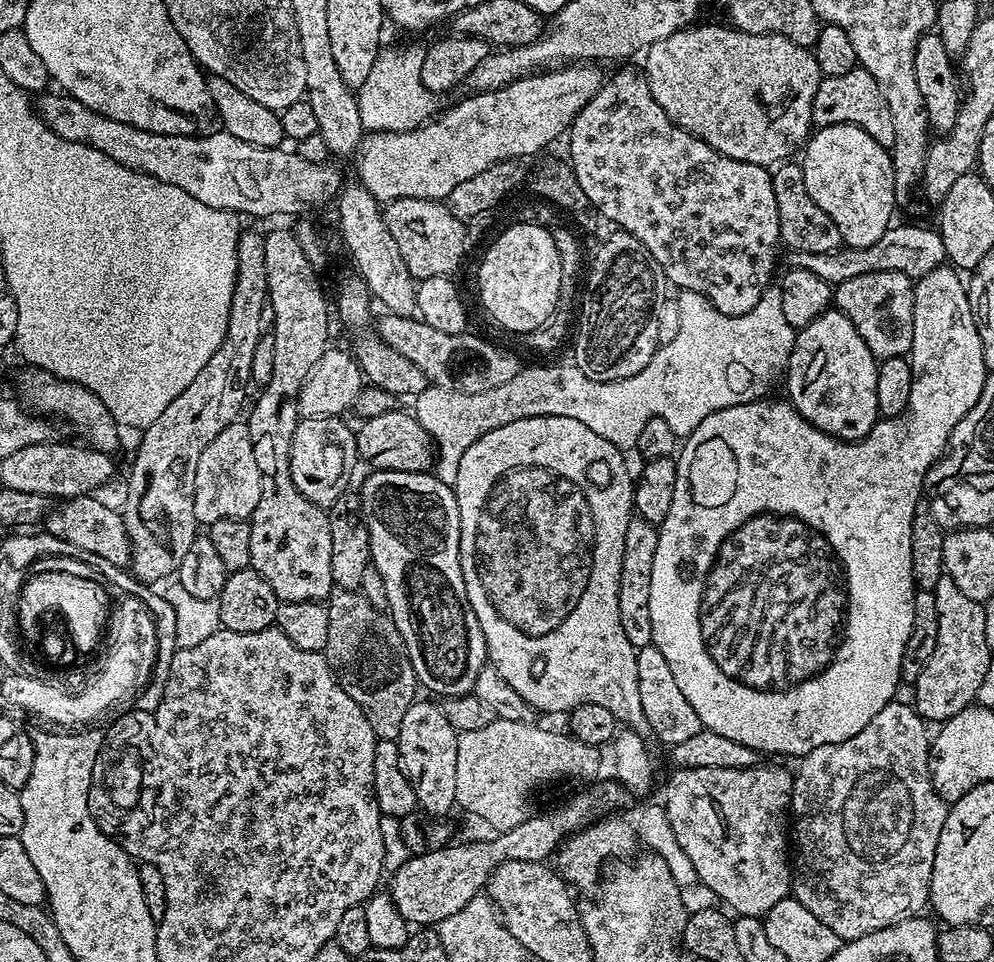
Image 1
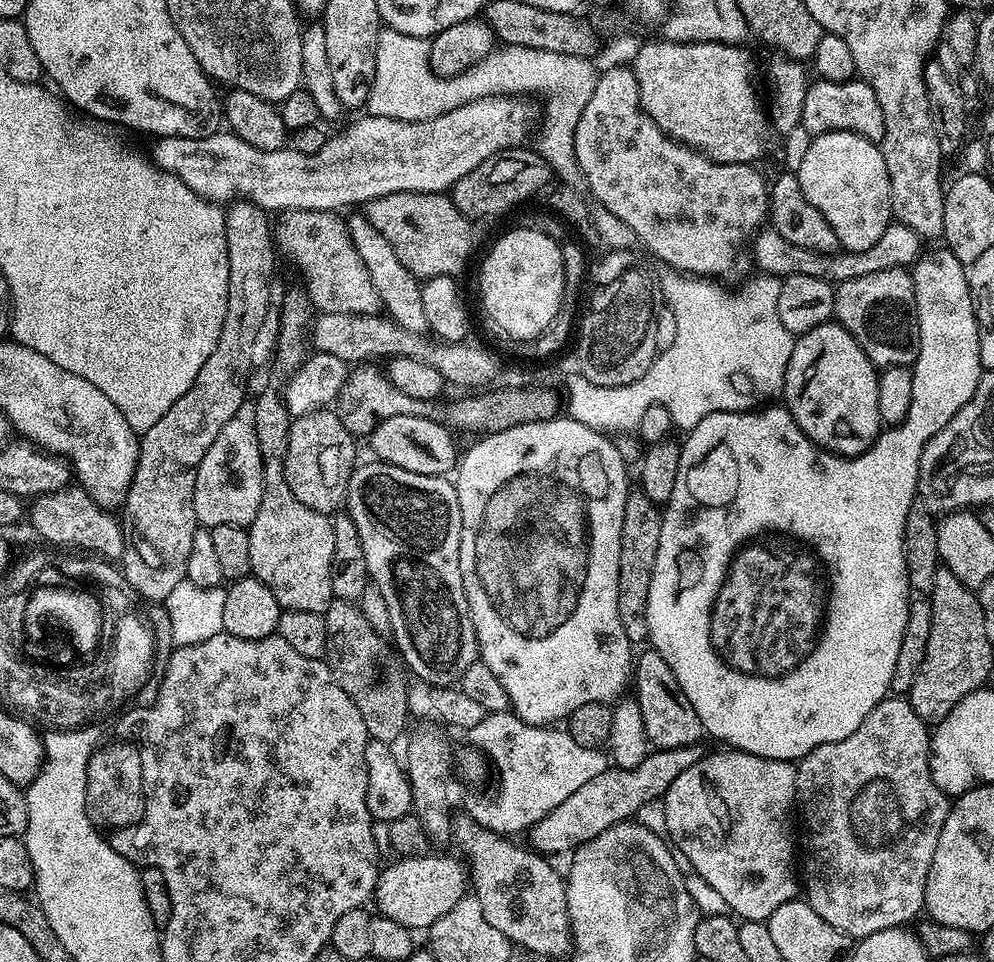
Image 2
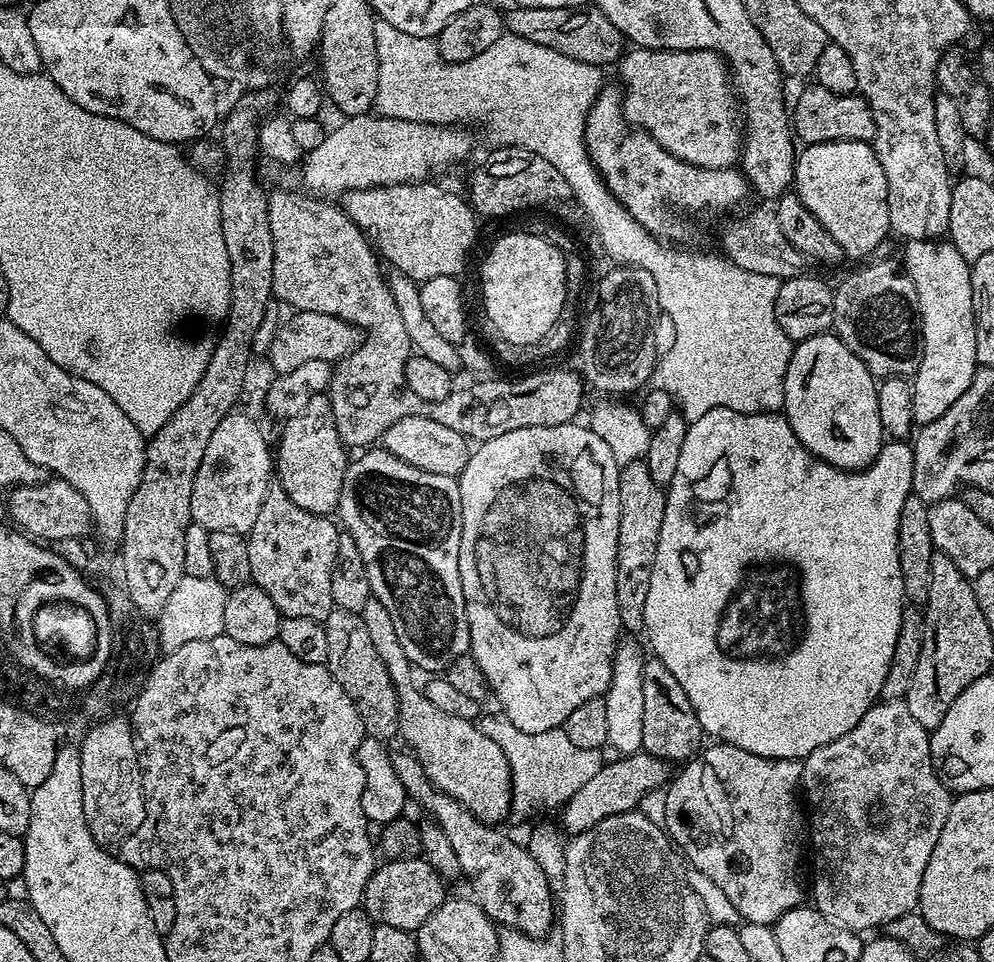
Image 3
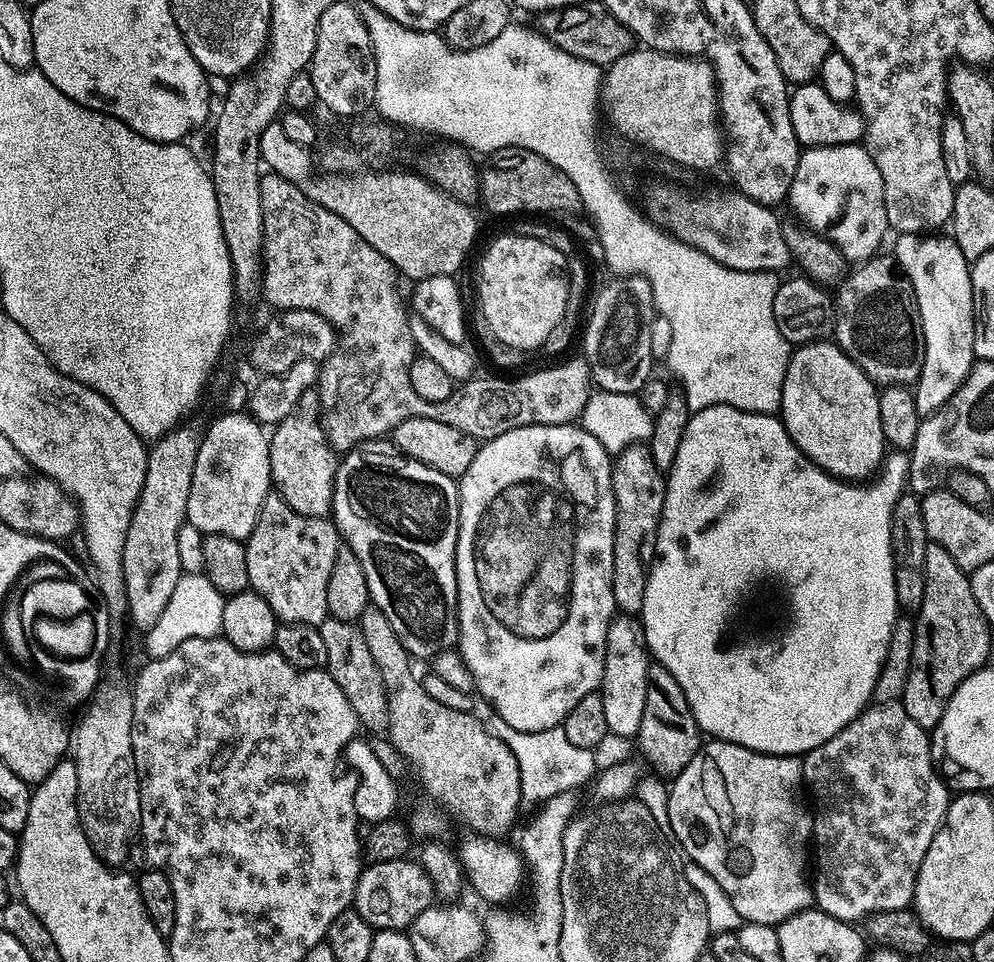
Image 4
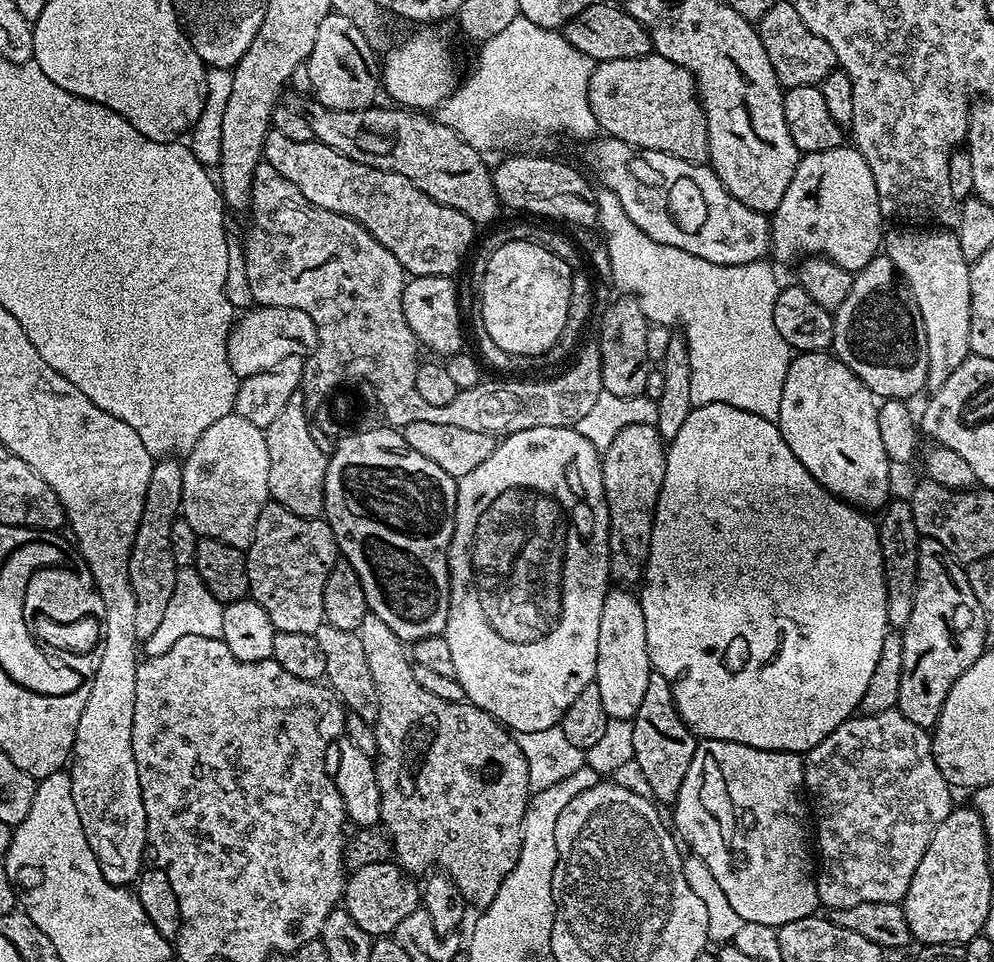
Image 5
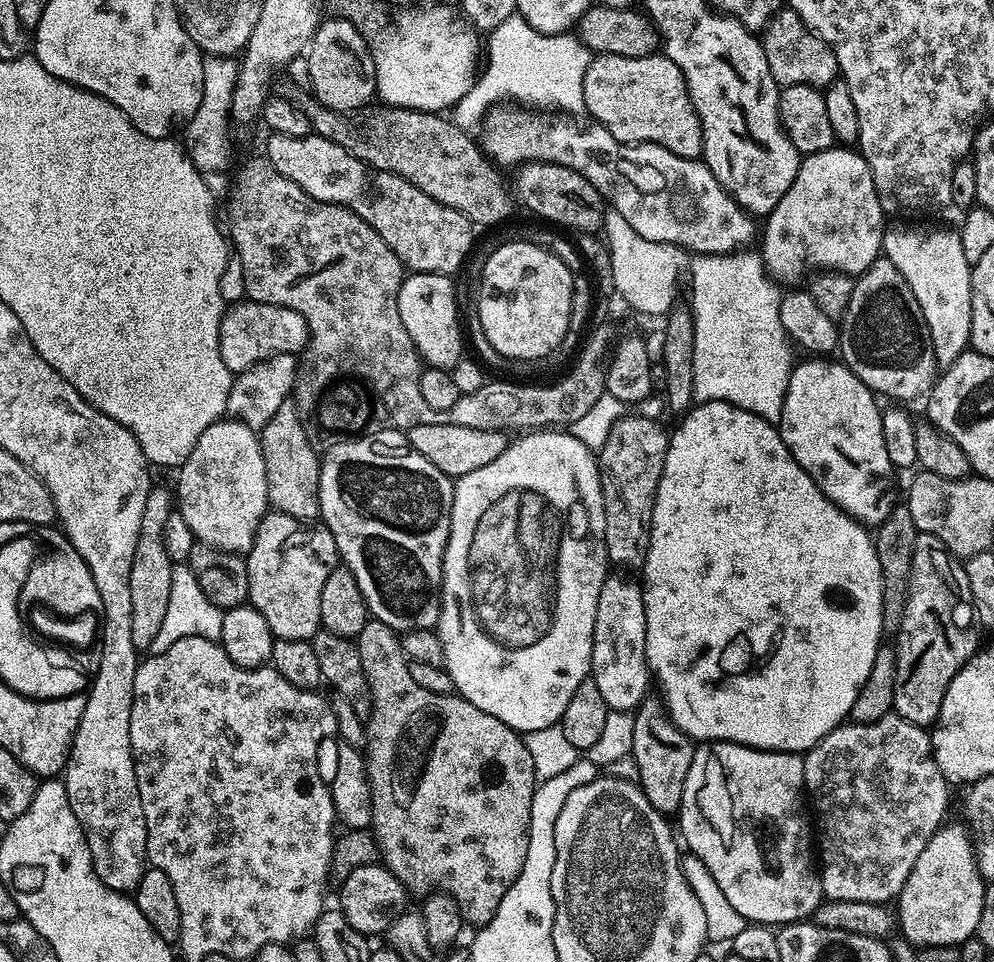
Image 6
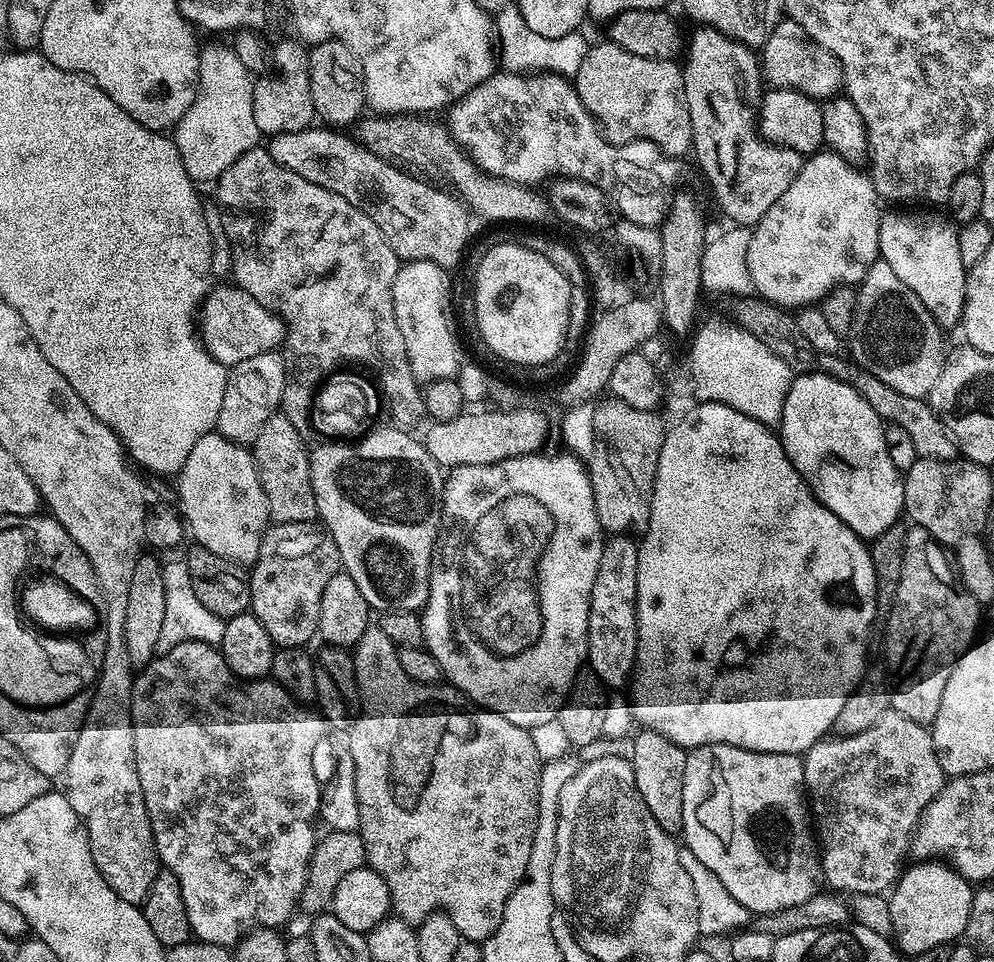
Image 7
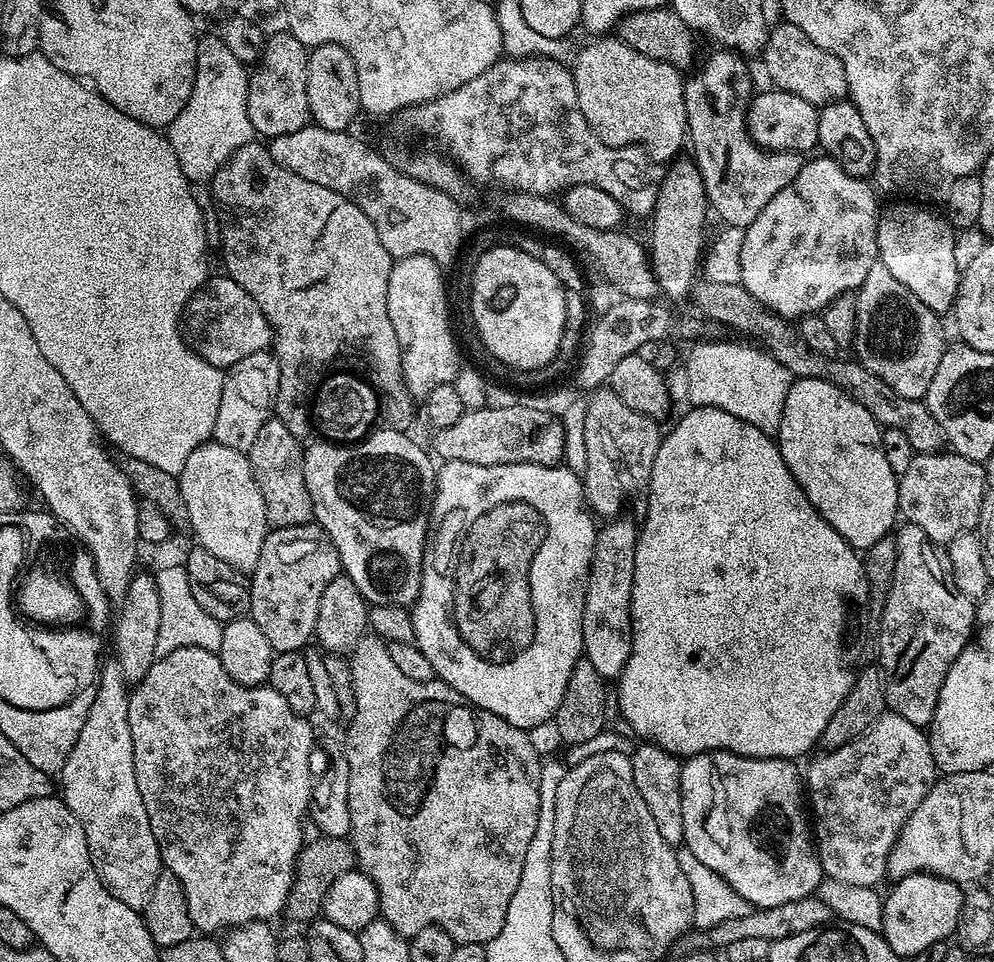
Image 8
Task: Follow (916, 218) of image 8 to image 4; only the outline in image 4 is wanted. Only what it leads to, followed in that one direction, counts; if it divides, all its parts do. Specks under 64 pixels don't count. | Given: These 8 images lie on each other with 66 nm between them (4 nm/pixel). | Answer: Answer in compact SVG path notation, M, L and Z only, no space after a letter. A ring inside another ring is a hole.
M902 232L895 237L896 252L894 259L900 265L900 271L907 276L916 295L916 305L920 331L924 333L924 365L914 385L916 408L922 414L940 411L948 400L962 386L968 377L968 371L976 360L974 334L976 333L976 315L972 309L972 270L970 261L958 250L958 242L951 235L921 234L919 232Z

